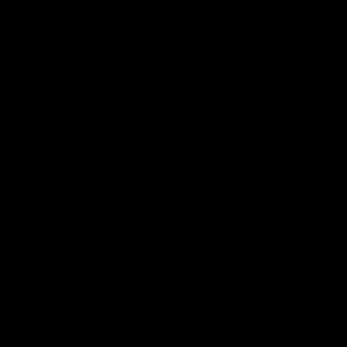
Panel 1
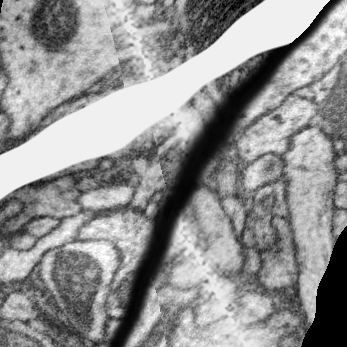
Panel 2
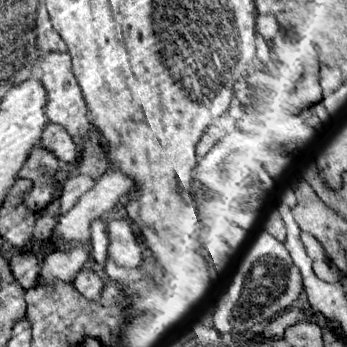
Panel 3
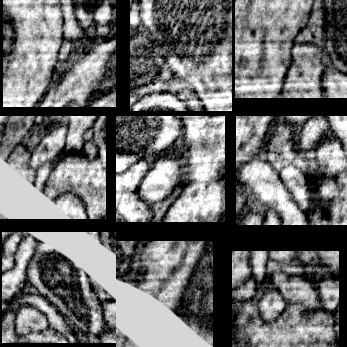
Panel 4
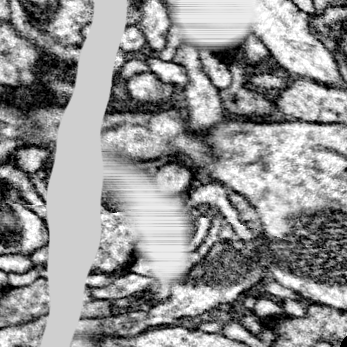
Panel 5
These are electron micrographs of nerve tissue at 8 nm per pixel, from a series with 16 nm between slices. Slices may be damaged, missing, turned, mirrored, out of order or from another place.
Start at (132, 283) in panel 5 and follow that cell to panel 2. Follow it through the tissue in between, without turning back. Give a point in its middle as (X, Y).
(111, 199)

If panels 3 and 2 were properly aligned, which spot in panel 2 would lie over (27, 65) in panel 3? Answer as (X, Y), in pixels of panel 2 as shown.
(328, 119)

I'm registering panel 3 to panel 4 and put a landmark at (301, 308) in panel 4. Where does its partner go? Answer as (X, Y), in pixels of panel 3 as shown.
(58, 287)

